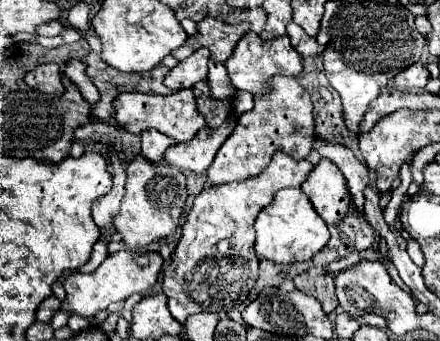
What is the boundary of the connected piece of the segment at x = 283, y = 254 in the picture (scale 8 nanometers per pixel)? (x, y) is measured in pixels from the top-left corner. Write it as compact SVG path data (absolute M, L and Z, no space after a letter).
M281 189L275 193L271 205L263 207L255 221L257 241L255 251L259 259L269 259L273 263L295 263L309 261L319 249L323 249L329 241L329 229L323 219L313 211L311 201L299 189Z

